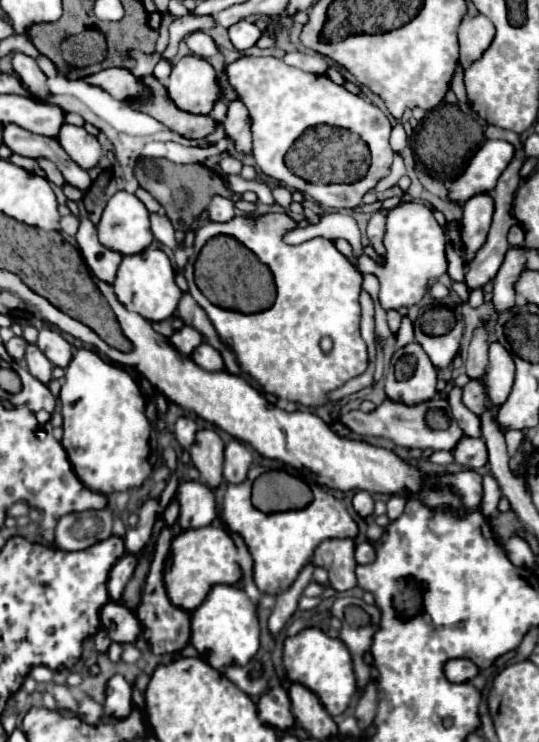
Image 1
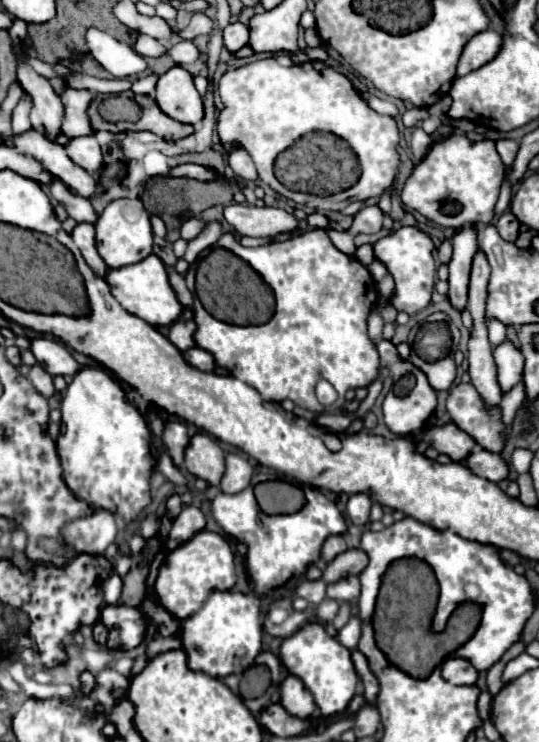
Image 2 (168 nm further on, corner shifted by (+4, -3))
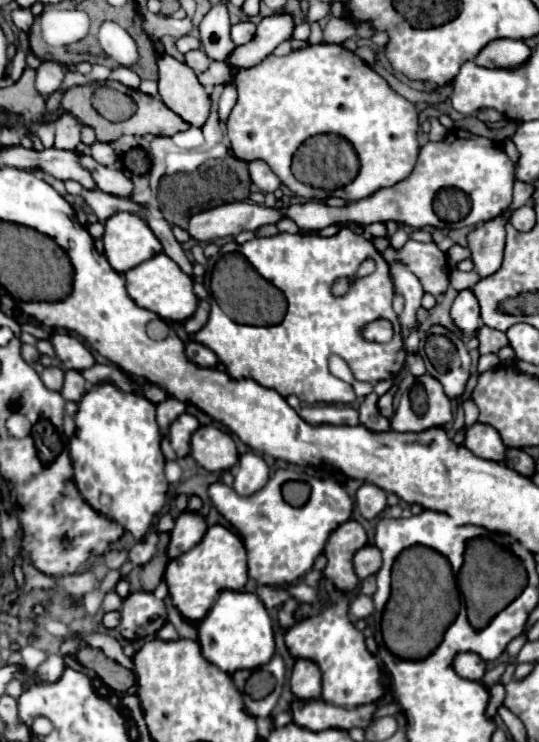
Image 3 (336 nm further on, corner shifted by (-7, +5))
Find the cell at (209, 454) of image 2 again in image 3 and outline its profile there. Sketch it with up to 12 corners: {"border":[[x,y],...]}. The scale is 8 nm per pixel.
{"border":[[212,424],[192,434],[190,454],[210,472],[238,462],[230,434]]}

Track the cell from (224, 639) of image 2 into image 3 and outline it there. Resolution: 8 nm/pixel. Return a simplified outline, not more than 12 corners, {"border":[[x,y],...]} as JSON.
{"border":[[220,592],[198,622],[202,656],[254,670],[274,654],[254,592]]}

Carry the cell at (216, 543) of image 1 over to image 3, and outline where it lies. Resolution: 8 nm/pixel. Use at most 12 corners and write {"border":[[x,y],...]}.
{"border":[[224,526],[170,560],[164,580],[188,620],[244,590],[246,550]]}

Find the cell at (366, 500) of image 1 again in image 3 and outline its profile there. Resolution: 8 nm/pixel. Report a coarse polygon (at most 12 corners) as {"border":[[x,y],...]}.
{"border":[[362,484],[356,506],[366,520],[386,508],[386,492],[374,484]]}

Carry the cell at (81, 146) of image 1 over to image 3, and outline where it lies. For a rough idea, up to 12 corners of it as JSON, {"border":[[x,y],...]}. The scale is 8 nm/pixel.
{"border":[[96,140],[88,148],[96,162],[116,164],[116,152],[108,142]]}

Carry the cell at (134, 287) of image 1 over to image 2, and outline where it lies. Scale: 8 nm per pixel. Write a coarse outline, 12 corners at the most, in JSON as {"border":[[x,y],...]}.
{"border":[[155,254],[109,270],[127,312],[169,326],[183,312]]}

